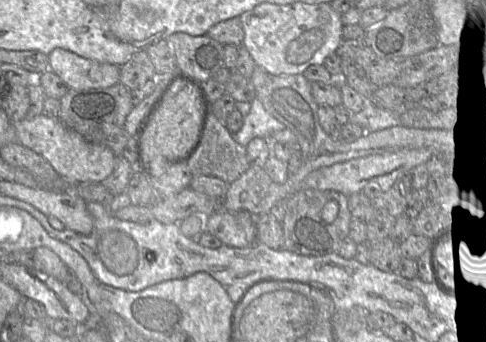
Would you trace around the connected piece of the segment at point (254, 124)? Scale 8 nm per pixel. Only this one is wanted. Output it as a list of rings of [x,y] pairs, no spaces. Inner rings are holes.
[[[255,98],[251,102],[250,112],[244,117],[242,128],[236,134],[232,134],[232,137],[236,143],[246,148],[253,139],[272,137],[274,133],[283,129],[286,127],[271,116]]]

